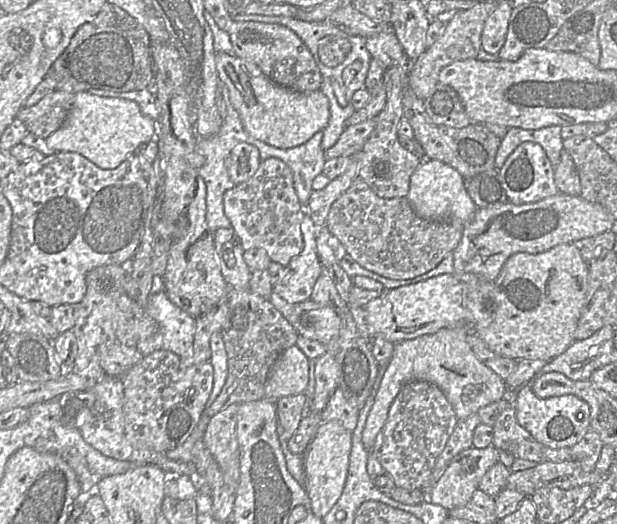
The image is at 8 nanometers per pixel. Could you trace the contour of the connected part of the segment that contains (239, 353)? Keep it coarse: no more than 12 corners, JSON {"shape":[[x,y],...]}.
{"shape":[[230,287],[227,377],[206,409],[264,398],[298,333],[268,299]]}

